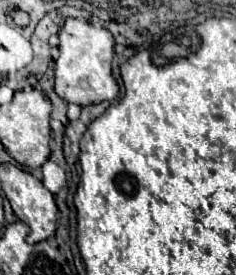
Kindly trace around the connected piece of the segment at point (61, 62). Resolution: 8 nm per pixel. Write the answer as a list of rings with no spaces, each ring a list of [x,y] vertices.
[[[66,19],[64,27],[58,31],[60,57],[56,59],[56,93],[66,103],[76,103],[80,107],[96,105],[102,101],[114,101],[118,97],[118,85],[112,77],[112,57],[114,39],[112,33],[100,25],[92,25],[80,19]]]

